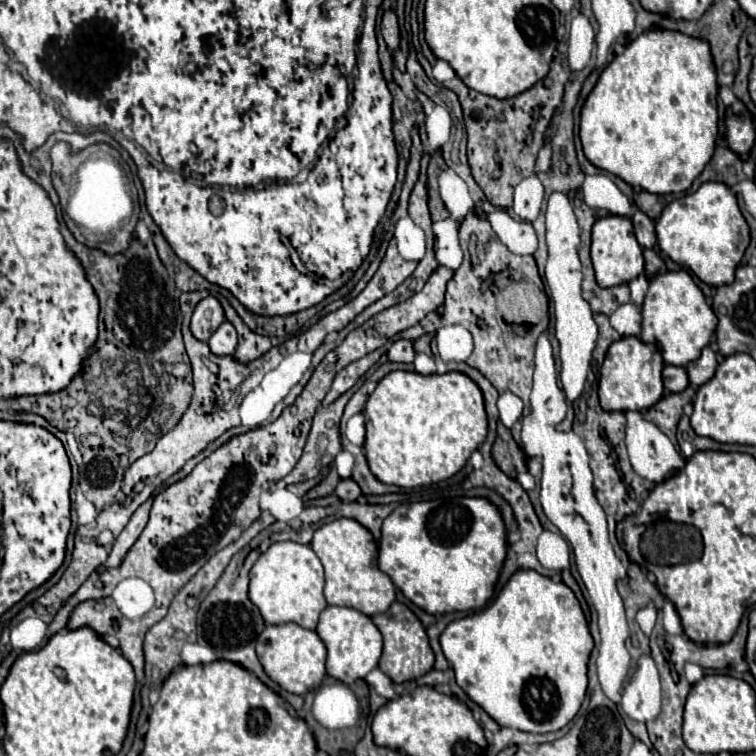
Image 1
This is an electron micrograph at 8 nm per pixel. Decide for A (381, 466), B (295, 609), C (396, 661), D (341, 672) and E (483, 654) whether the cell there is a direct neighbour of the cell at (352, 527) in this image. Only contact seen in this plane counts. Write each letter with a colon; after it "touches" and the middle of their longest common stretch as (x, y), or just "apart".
A: apart
B: touches (323, 570)
C: touches (383, 612)
D: touches (352, 607)
E: apart

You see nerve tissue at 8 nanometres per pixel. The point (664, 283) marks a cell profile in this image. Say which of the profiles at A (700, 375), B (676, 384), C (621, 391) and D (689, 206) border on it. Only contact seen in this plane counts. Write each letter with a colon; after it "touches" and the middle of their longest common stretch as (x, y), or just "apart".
A: touches (697, 357)
B: touches (676, 365)
C: touches (656, 345)
D: touches (686, 269)

